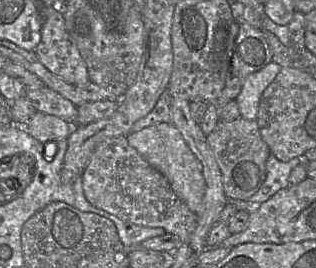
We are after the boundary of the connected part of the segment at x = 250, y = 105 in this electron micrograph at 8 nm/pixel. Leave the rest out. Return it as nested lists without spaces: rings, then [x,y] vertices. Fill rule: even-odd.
[[[271,61],[261,70],[246,77],[240,93],[235,98],[242,118],[256,120],[261,96],[281,68],[279,64]]]

